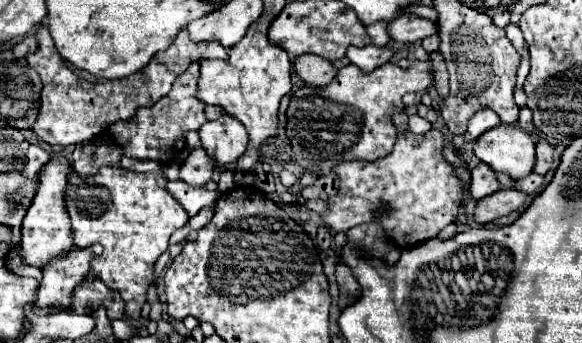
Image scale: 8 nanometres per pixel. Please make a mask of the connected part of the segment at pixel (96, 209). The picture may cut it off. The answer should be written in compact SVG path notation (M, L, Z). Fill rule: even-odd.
M104 167L100 173L82 179L76 171L70 171L68 187L64 191L66 209L72 221L72 239L80 249L100 243L104 247L102 255L92 259L92 271L102 279L112 291L118 291L126 303L126 315L130 319L140 319L142 305L148 301L148 287L154 283L154 263L168 249L170 235L188 223L188 213L176 203L176 199L166 191L164 173L136 173L122 167Z

